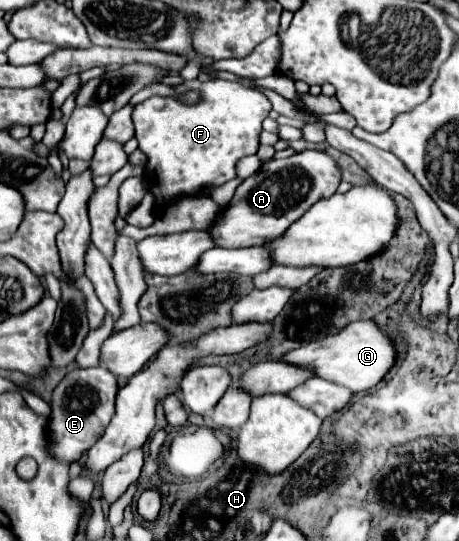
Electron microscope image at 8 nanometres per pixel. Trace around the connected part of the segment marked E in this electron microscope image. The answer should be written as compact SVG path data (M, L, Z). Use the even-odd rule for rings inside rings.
M106 367L74 369L70 371L52 393L52 415L50 415L50 453L64 461L78 461L104 433L106 425L114 415L114 401L118 393L118 381Z

